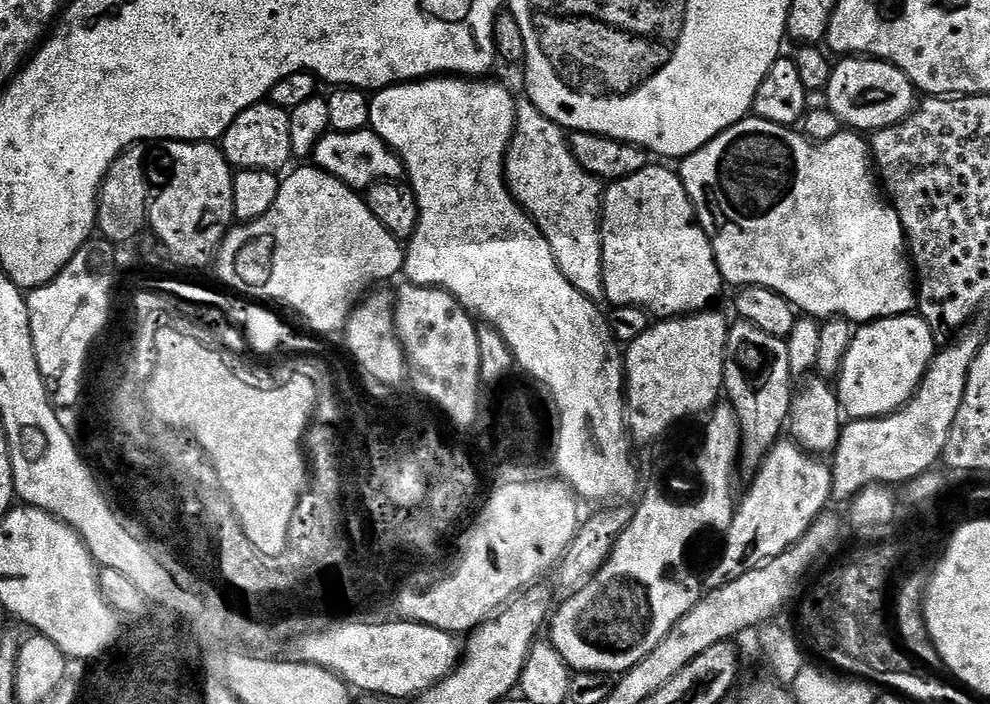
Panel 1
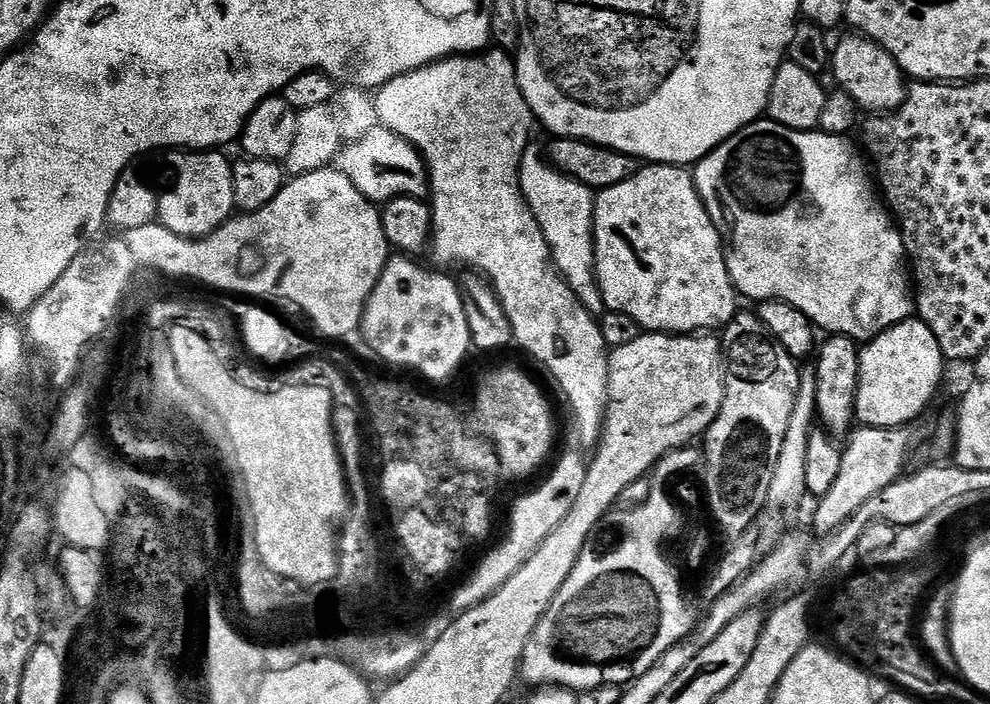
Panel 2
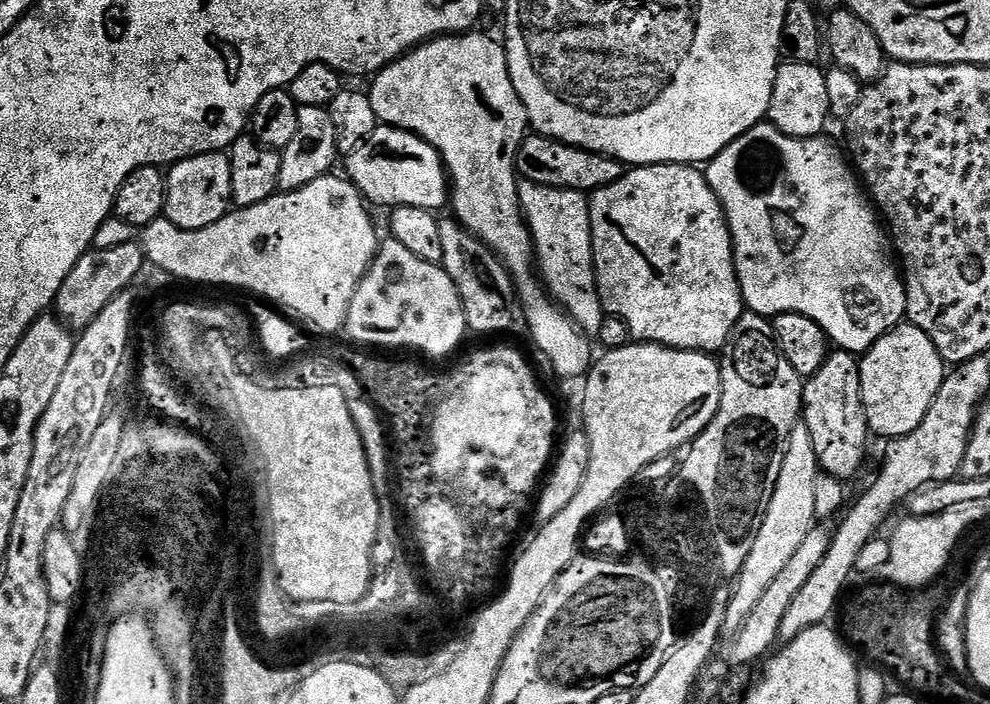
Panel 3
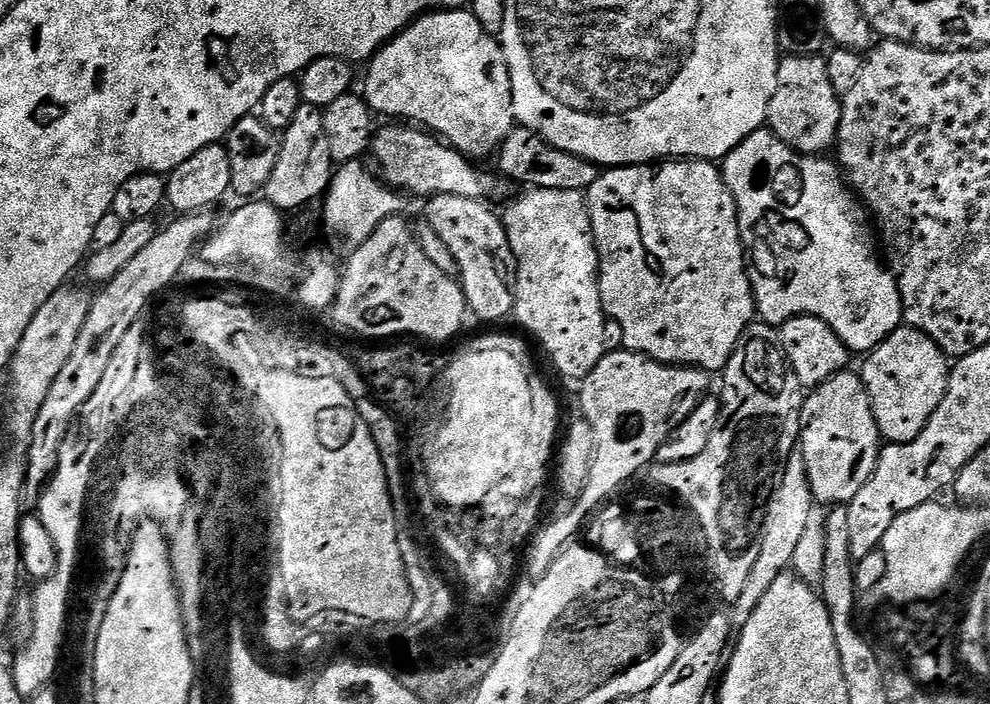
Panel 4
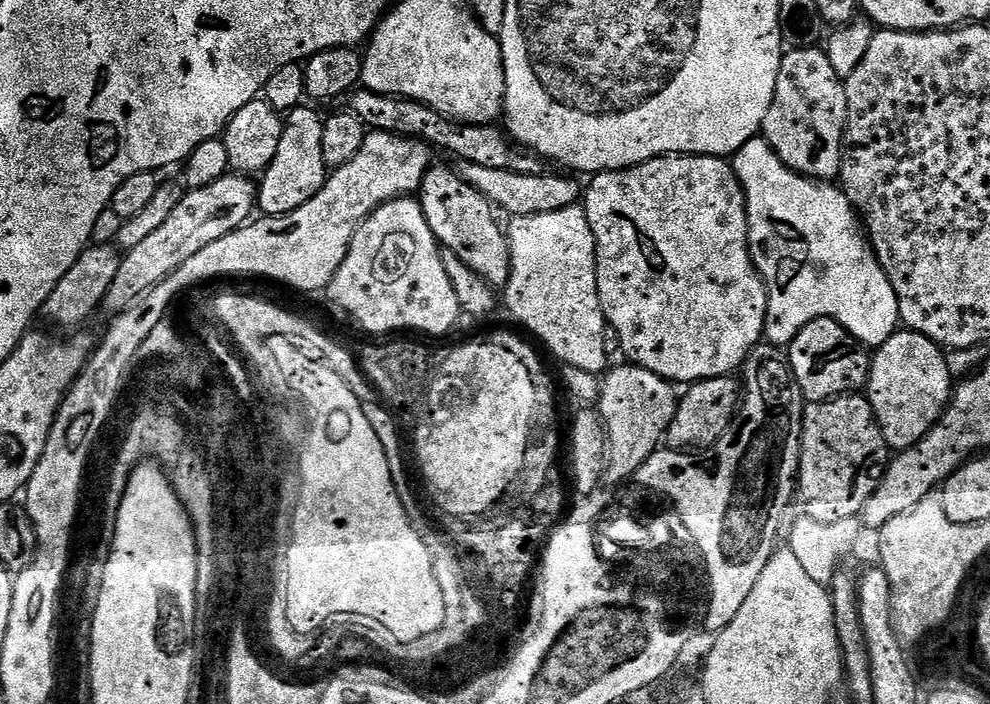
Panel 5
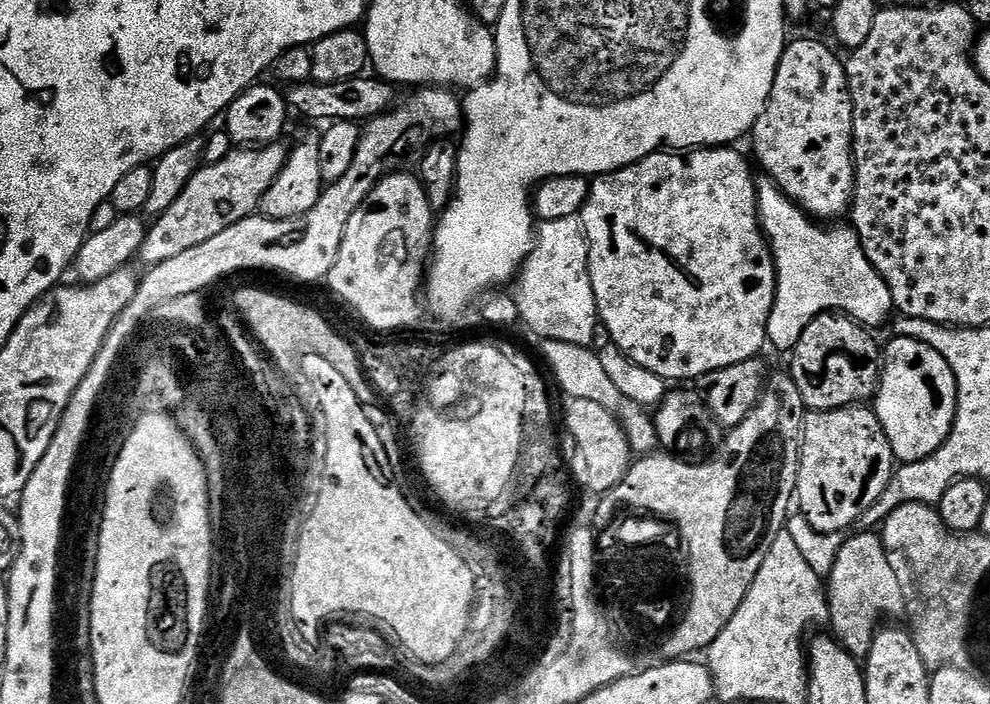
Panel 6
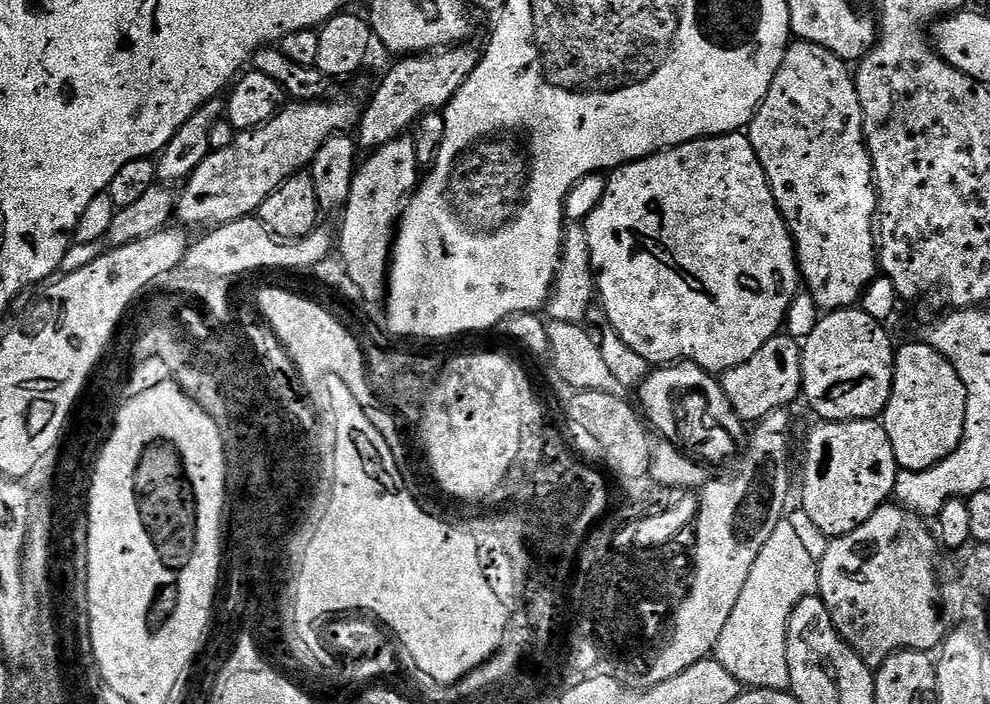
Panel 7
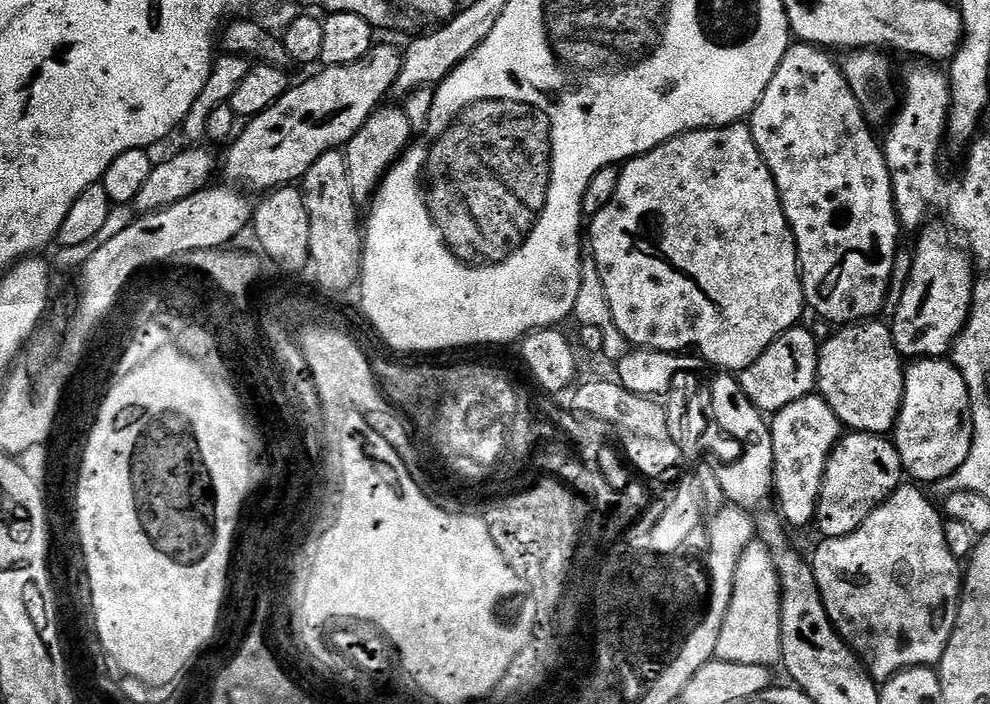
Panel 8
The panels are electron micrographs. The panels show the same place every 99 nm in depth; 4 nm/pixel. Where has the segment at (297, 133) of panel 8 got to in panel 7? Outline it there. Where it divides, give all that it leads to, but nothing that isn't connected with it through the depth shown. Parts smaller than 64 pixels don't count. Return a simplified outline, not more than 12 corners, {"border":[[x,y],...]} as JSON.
{"border":[[352,100],[281,107],[209,152],[183,185],[189,229],[247,220],[330,137]]}

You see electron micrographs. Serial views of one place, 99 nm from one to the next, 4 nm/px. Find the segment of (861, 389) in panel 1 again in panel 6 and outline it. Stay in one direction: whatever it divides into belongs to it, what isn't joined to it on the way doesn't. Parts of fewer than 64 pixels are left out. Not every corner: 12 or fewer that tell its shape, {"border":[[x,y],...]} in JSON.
{"border":[[914,338],[882,348],[874,411],[900,464],[952,433],[950,362]]}

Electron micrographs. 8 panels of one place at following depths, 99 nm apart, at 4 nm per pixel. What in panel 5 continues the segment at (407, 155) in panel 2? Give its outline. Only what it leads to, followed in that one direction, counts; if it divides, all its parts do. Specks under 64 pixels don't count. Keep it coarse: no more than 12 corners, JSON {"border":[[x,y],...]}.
{"border":[[461,163],[466,183],[509,217],[577,203],[576,178]]}

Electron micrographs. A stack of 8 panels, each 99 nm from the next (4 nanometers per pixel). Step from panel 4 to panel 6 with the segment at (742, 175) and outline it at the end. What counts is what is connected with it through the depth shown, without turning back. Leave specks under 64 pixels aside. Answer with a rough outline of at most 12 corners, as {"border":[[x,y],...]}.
{"border":[[767,178],[776,263],[767,343],[791,353],[825,312],[869,330],[890,290],[855,228],[821,226]]}

